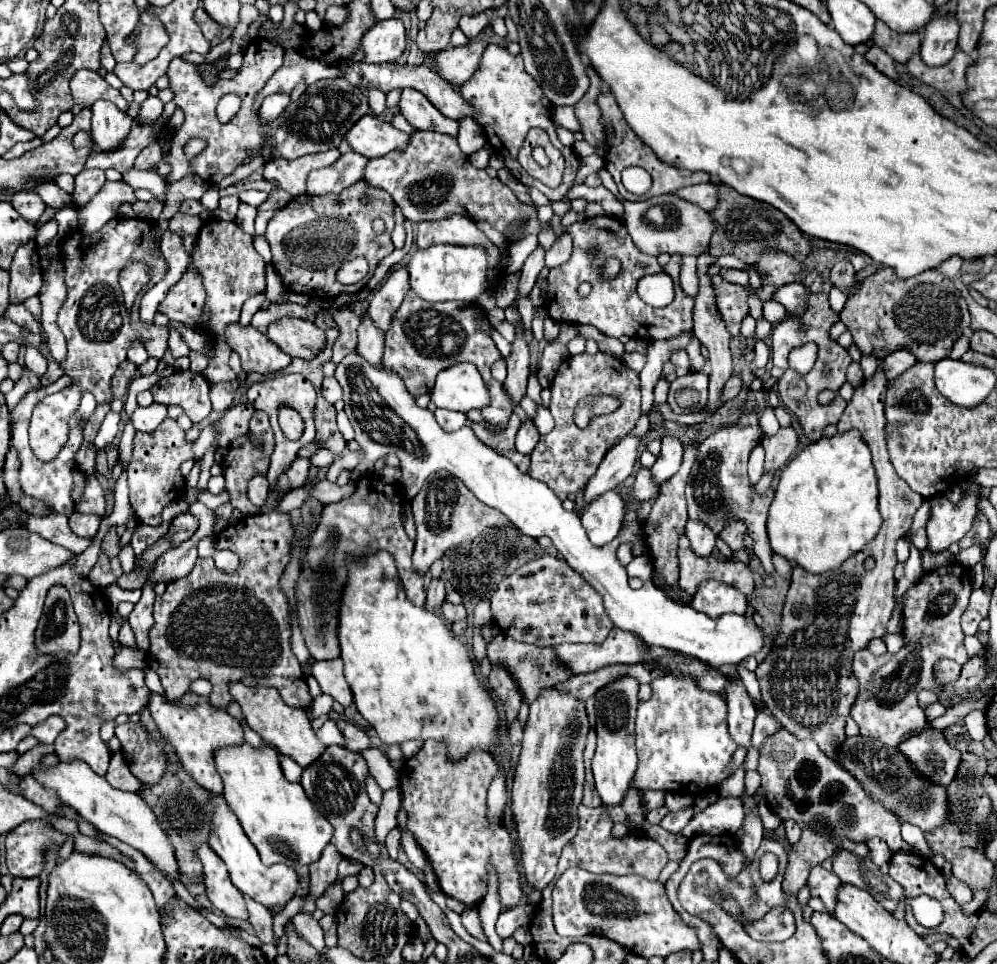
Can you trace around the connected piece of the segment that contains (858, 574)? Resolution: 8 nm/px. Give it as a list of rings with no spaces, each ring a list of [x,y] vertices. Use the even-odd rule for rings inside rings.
[[[878,366],[878,372],[874,374],[872,380],[864,380],[862,386],[854,392],[852,400],[848,402],[838,426],[838,432],[844,434],[848,430],[858,430],[862,434],[862,440],[868,444],[870,452],[872,452],[872,464],[876,468],[876,478],[878,478],[878,504],[880,504],[880,514],[882,514],[882,528],[878,532],[878,536],[868,544],[866,550],[858,552],[856,556],[852,556],[840,570],[836,572],[826,572],[826,574],[810,574],[802,568],[794,568],[792,574],[792,582],[790,582],[790,590],[786,594],[786,602],[784,602],[784,612],[782,612],[782,626],[780,632],[776,636],[774,642],[774,650],[764,658],[764,662],[756,668],[756,678],[760,682],[762,688],[762,702],[766,704],[766,708],[770,710],[770,714],[774,718],[778,718],[778,722],[792,734],[796,734],[798,738],[812,738],[818,742],[820,750],[834,758],[834,750],[836,746],[844,740],[844,724],[846,724],[846,716],[850,714],[850,706],[856,700],[858,694],[858,682],[856,678],[852,678],[852,656],[856,650],[866,648],[866,644],[872,638],[880,638],[886,634],[886,626],[888,620],[892,618],[892,610],[894,610],[894,566],[898,564],[896,558],[896,542],[898,538],[902,538],[914,518],[914,512],[918,510],[918,506],[922,504],[922,496],[914,494],[914,490],[910,490],[910,486],[906,486],[906,482],[902,482],[902,478],[898,478],[890,458],[888,458],[888,450],[886,450],[886,420],[884,420],[884,398],[886,398],[886,386],[888,380],[882,374],[882,368]],[[866,556],[874,556],[876,566],[874,570],[866,572],[864,570],[864,558]]]

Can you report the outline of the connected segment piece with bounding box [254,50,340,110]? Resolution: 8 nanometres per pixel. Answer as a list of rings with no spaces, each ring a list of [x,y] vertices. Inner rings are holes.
[[[286,50],[284,54],[284,66],[274,74],[274,78],[270,78],[270,82],[258,92],[256,100],[254,100],[254,110],[260,108],[262,100],[270,94],[282,92],[282,94],[290,94],[300,82],[306,82],[306,86],[314,84],[316,80],[334,79],[340,76],[340,68],[334,64],[322,64],[318,60],[310,60],[304,58],[300,52],[296,50]]]

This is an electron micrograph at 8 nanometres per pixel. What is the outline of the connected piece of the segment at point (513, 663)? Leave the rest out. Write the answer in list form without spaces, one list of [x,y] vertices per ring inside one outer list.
[[[498,634],[488,644],[488,658],[490,658],[492,666],[502,666],[502,670],[506,670],[518,682],[518,688],[522,690],[522,696],[524,696],[524,700],[528,704],[534,702],[534,698],[538,698],[538,694],[546,686],[554,686],[556,682],[570,678],[570,674],[566,672],[566,668],[558,666],[560,660],[554,658],[554,652],[550,648],[538,648],[534,644],[514,642],[512,638],[506,638],[504,634]]]

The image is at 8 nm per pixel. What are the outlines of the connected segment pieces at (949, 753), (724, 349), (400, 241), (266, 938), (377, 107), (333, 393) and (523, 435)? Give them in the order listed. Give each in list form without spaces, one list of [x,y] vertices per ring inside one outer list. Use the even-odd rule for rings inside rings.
[[[922,730],[904,740],[898,750],[914,762],[920,774],[942,786],[948,786],[956,778],[962,762],[960,752],[950,748],[944,740],[942,730]]]
[[[702,254],[698,258],[698,276],[700,276],[700,292],[694,298],[694,336],[706,346],[708,350],[708,362],[710,362],[710,390],[708,390],[708,404],[706,410],[700,412],[716,412],[720,408],[720,398],[722,398],[722,390],[724,384],[728,382],[728,378],[732,376],[732,356],[730,356],[730,334],[724,326],[724,322],[720,320],[716,308],[714,308],[714,290],[710,284],[710,276],[708,276],[708,266],[714,264],[714,258],[710,254]]]
[[[394,204],[394,214],[396,214],[396,228],[394,228],[394,232],[392,232],[392,242],[394,242],[394,246],[396,248],[402,248],[404,246],[404,214],[402,214],[402,210]]]
[[[246,898],[246,906],[248,906],[248,914],[250,914],[248,920],[254,926],[256,936],[266,944],[272,942],[274,936],[272,936],[272,914],[270,914],[270,910],[266,910],[266,906],[262,906],[260,902],[254,902],[252,898]]]
[[[368,88],[366,94],[368,94],[368,104],[370,104],[372,114],[374,114],[374,116],[380,116],[380,114],[386,110],[386,106],[384,106],[386,94],[380,92],[380,90],[376,90],[376,88]]]
[[[324,378],[322,396],[324,396],[328,402],[332,402],[332,404],[342,398],[342,388],[340,388],[340,384],[338,384],[336,378]]]
[[[526,418],[520,422],[520,430],[516,434],[516,450],[522,454],[530,454],[534,450],[534,446],[538,444],[538,428],[534,424],[532,418]]]

